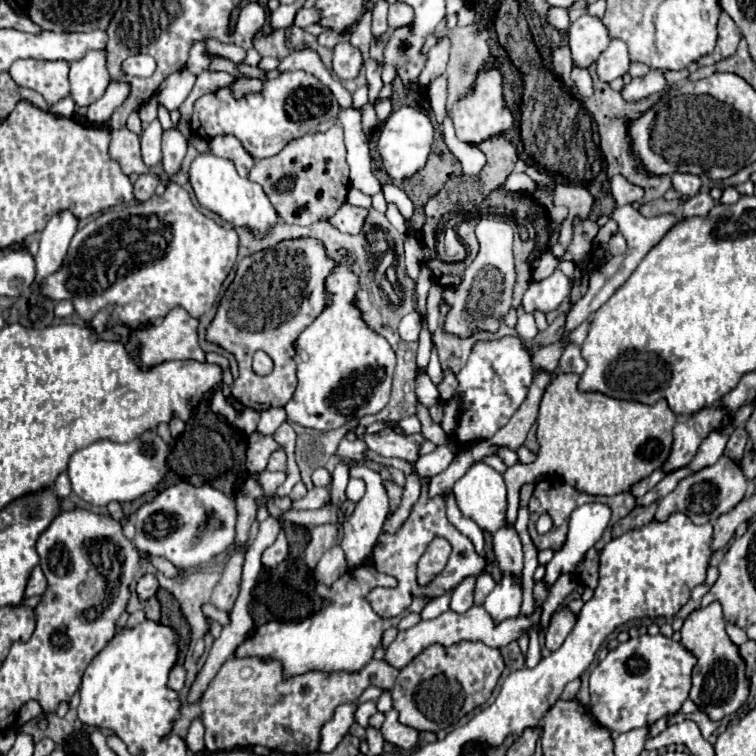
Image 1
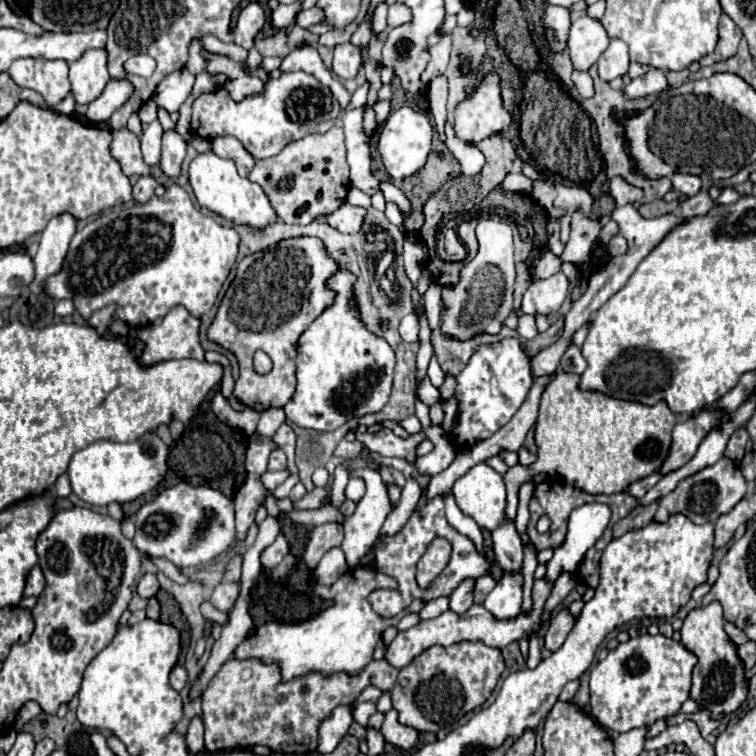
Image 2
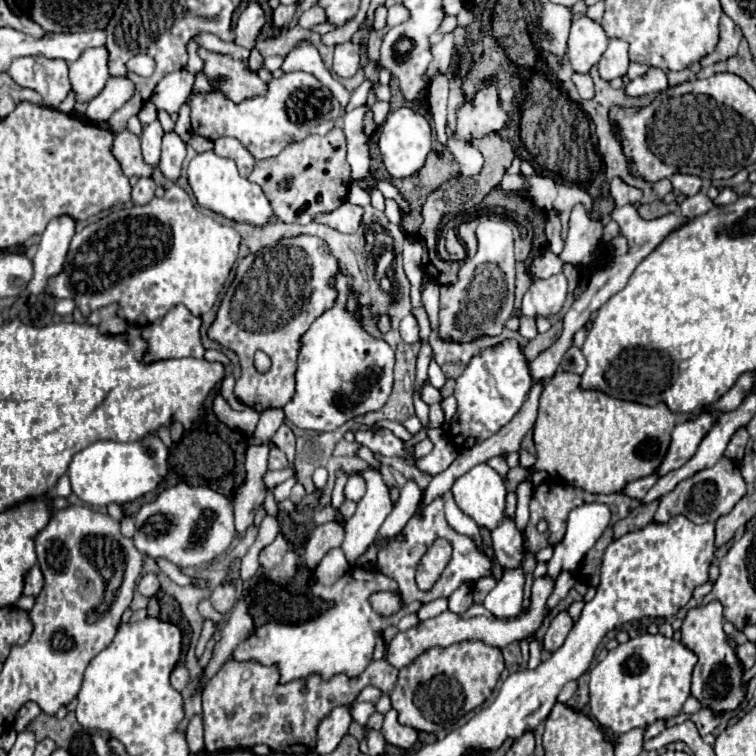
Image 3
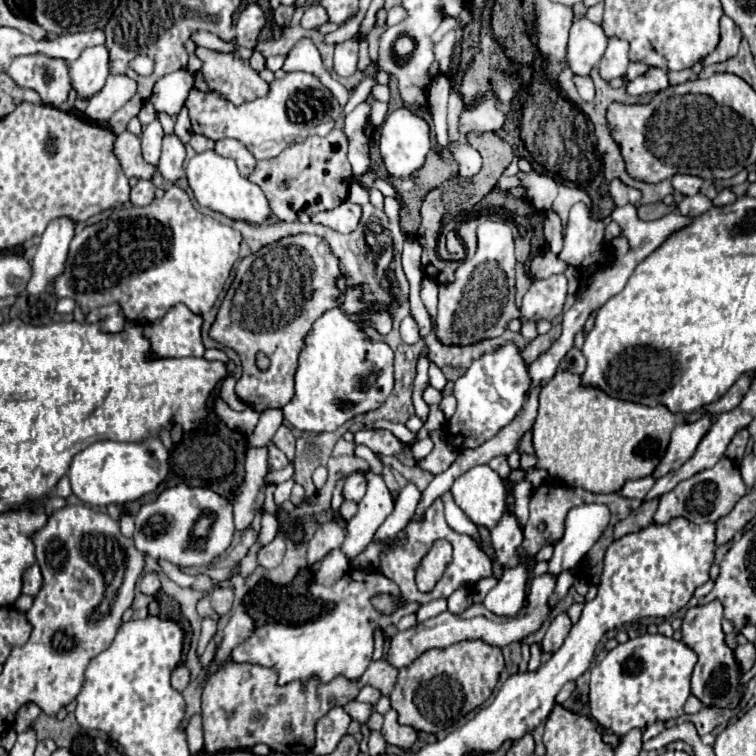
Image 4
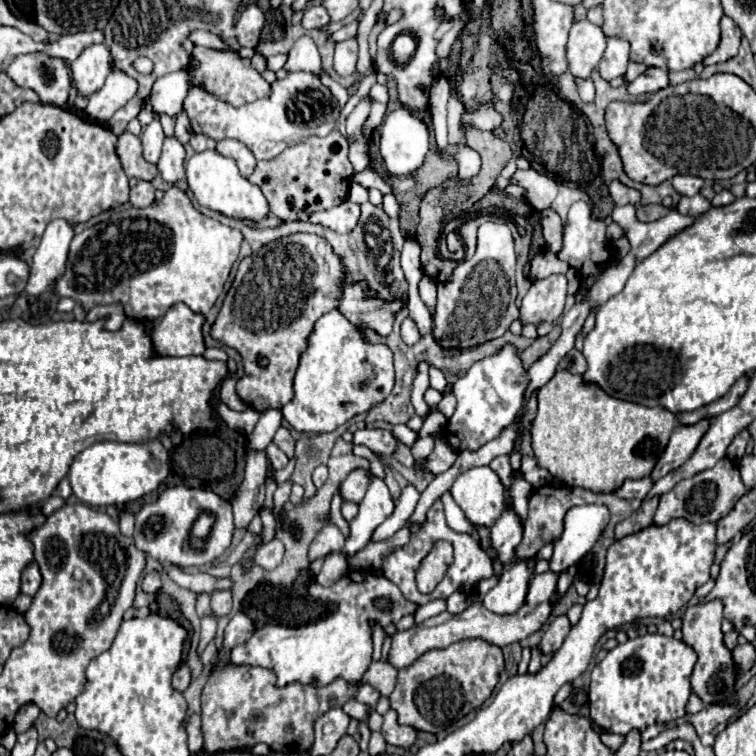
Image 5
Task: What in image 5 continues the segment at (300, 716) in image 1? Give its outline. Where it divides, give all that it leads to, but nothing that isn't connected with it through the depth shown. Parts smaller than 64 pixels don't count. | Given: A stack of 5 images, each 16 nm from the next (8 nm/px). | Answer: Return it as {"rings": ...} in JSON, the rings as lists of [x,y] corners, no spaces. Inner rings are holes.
{"rings":[[[372,662],[362,682],[372,684],[380,692],[380,696],[390,696],[396,686],[396,674],[398,670],[392,668],[388,662]],[[226,664],[226,668],[214,672],[202,690],[204,750],[214,754],[252,748],[264,742],[274,752],[308,752],[314,740],[314,720],[356,696],[356,686],[340,678],[324,688],[312,684],[288,684],[278,688],[274,682],[274,672],[266,668]]]}

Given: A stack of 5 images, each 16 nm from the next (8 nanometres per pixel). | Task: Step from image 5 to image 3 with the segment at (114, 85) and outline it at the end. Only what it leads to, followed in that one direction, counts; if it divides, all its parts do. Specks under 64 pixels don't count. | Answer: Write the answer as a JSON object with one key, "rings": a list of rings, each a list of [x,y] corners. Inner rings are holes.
{"rings":[[[110,76],[100,96],[88,102],[86,116],[94,122],[108,122],[110,116],[122,108],[136,92],[136,84],[126,76]]]}

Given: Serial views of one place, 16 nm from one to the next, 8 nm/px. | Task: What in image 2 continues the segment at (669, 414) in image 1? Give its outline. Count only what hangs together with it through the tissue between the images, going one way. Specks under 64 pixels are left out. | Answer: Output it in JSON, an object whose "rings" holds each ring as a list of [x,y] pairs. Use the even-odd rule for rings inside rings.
{"rings":[[[558,370],[542,392],[534,432],[538,446],[536,462],[528,470],[510,470],[506,474],[506,516],[510,520],[516,516],[518,486],[530,482],[538,472],[546,472],[548,476],[590,494],[616,494],[624,492],[632,480],[656,472],[668,454],[676,416],[664,402],[644,406],[638,402],[616,400],[598,390],[580,390],[578,382],[578,374]]]}

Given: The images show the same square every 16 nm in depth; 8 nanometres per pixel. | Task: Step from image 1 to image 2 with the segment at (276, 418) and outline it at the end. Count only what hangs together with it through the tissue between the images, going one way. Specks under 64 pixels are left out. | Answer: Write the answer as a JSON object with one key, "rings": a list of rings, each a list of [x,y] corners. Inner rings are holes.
{"rings":[[[268,408],[260,414],[260,422],[258,422],[258,428],[256,428],[256,438],[258,440],[266,440],[266,438],[272,438],[274,432],[280,428],[280,424],[286,420],[284,416],[284,410],[282,408]]]}

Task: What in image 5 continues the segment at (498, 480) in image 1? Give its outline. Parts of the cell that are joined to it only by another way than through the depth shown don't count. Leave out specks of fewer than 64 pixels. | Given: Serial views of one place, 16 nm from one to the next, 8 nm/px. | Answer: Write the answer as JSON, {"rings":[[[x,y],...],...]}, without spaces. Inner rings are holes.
{"rings":[[[488,466],[470,468],[468,472],[460,474],[454,480],[450,494],[472,524],[486,528],[496,522],[506,500],[496,472],[492,472]]]}

